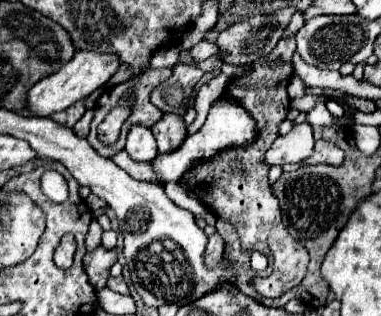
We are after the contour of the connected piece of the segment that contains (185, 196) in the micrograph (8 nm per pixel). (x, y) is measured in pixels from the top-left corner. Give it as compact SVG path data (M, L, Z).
M168 183L164 189L166 189L166 195L168 195L178 207L184 207L184 209L192 211L196 217L202 217L208 225L214 225L214 223L216 223L216 215L214 215L210 209L206 209L198 199L194 199L194 195L188 193L180 183Z

